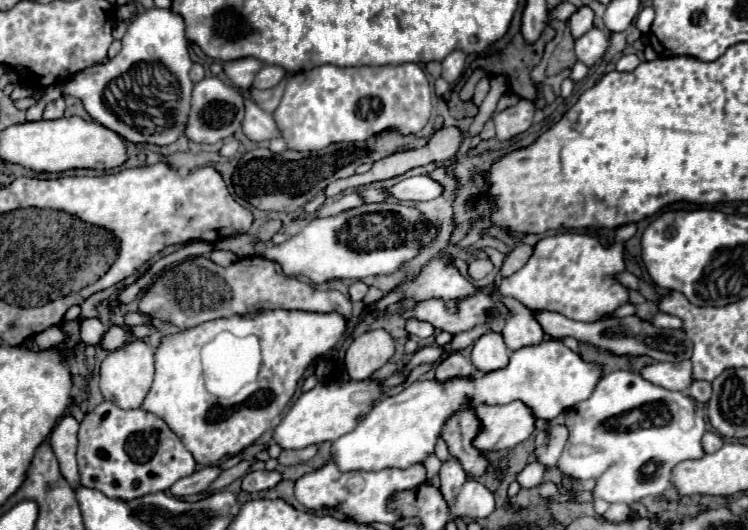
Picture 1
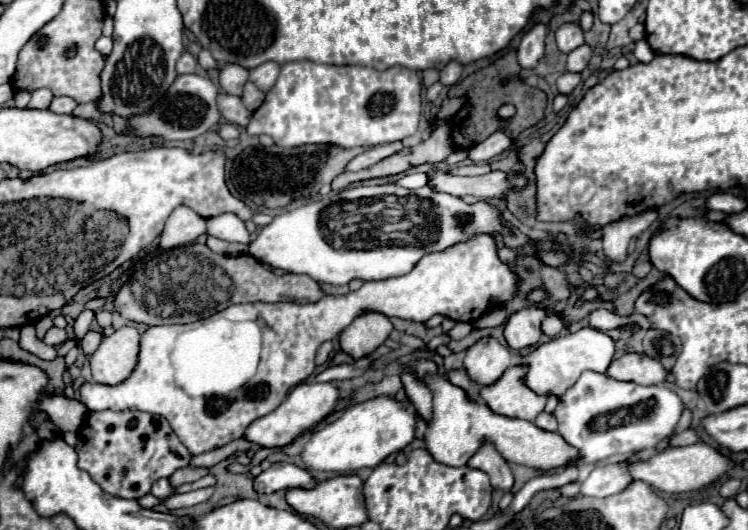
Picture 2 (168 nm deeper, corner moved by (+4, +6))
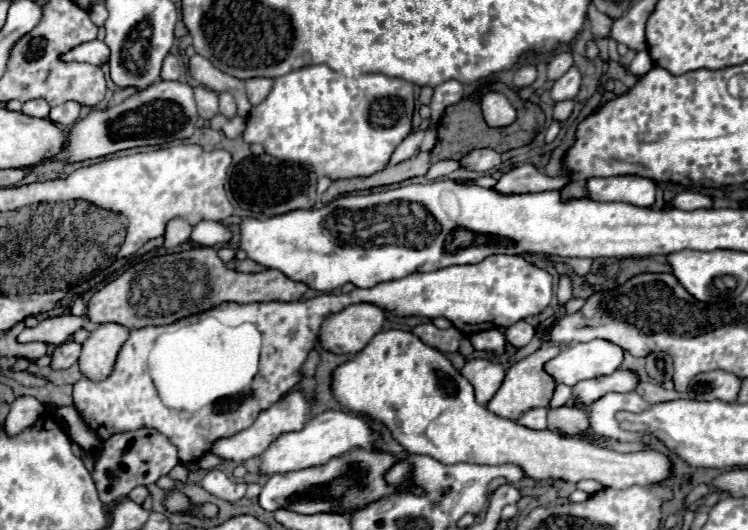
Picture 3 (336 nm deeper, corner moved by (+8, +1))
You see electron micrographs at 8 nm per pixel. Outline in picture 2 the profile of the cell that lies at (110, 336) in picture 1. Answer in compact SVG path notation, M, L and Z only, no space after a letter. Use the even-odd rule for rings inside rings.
M88 332L88 334L82 338L82 342L80 342L82 352L84 352L86 356L90 356L90 354L100 346L100 340L102 340L102 334L100 334L100 332Z

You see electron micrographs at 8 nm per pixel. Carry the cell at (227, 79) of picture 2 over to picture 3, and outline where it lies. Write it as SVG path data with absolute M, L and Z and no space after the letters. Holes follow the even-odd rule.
M220 93L220 113L226 117L236 115L236 103L230 93Z

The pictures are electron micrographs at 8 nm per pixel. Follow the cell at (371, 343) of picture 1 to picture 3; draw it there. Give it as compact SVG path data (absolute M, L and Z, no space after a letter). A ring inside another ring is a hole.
M356 303L330 315L320 329L320 343L336 355L360 353L382 331L384 311L372 303Z

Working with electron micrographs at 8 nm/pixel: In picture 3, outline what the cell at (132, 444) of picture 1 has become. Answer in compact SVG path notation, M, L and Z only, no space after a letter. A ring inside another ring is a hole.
M142 427L136 431L112 433L108 439L104 439L90 475L100 493L100 501L108 505L108 509L114 509L124 501L128 501L128 493L134 487L156 483L162 475L168 475L176 465L178 465L178 453L176 447L170 443L170 439L156 429Z

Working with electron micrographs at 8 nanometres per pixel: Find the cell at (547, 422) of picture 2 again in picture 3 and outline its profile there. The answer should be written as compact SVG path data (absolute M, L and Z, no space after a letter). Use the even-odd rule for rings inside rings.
M530 409L528 413L524 413L524 417L520 417L520 425L528 427L528 429L546 429L548 421L546 421L546 409Z

